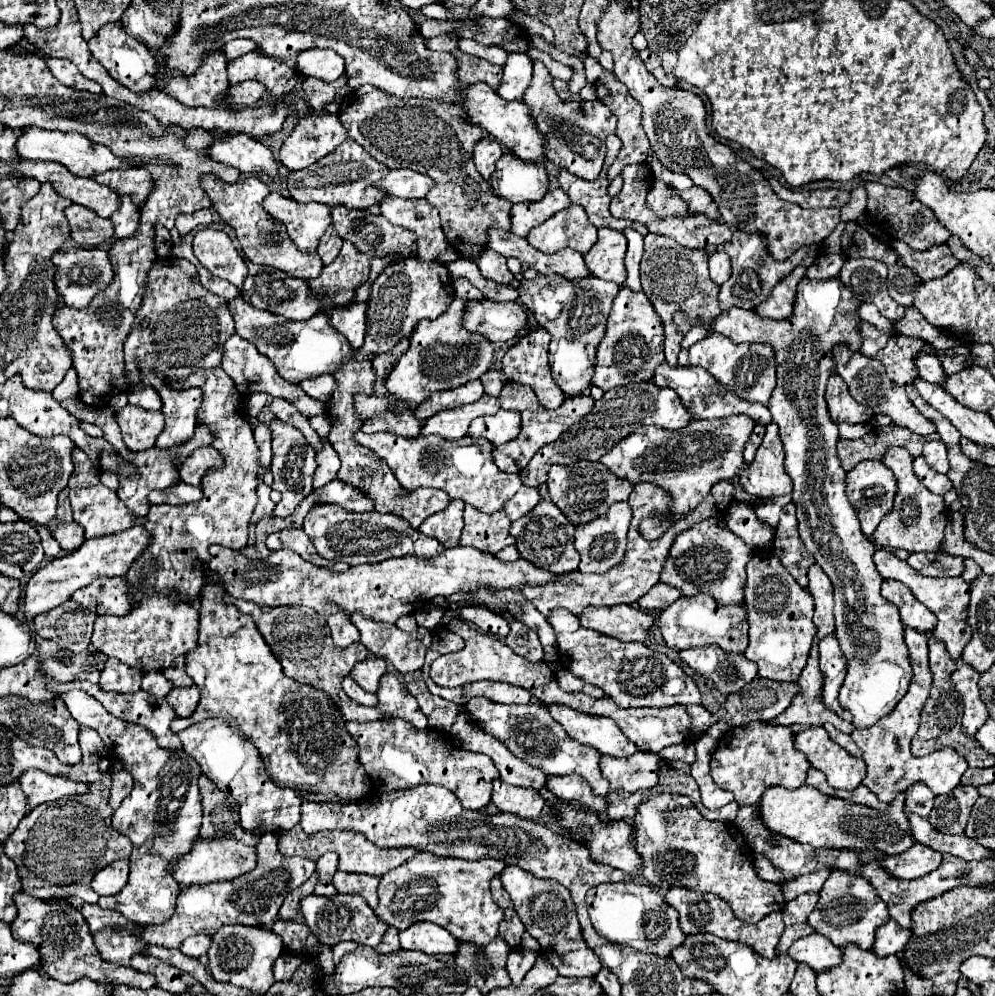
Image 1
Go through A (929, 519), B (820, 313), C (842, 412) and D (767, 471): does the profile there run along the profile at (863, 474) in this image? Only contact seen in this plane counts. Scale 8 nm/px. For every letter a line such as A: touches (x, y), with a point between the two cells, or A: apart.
A: touches (893, 495)
B: touches (853, 507)
C: apart
D: apart

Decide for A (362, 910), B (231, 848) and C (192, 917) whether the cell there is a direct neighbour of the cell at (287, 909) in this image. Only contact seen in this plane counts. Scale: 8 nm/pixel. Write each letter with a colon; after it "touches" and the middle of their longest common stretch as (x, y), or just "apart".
A: touches (302, 899)
B: apart
C: touches (290, 892)

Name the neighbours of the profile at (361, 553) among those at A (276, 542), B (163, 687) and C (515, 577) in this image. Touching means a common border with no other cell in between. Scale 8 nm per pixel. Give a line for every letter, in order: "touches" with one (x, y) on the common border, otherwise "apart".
A: touches (319, 553)
B: apart
C: touches (426, 558)

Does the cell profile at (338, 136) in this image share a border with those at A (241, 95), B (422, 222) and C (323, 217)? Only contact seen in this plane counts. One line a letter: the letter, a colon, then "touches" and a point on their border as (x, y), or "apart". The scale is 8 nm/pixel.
A: apart
B: apart
C: apart

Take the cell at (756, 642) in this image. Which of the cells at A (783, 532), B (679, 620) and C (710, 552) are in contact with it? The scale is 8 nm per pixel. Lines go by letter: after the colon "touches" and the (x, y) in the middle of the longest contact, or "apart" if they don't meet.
A: touches (786, 570)
B: touches (748, 627)
C: touches (745, 577)

